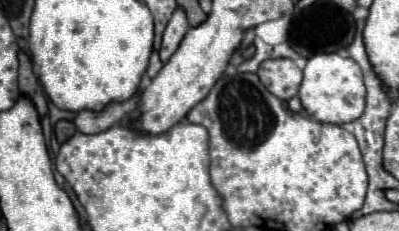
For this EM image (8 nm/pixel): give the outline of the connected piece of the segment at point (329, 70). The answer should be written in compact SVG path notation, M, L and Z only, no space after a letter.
M338 53L312 55L304 67L304 79L302 79L298 97L308 117L320 123L332 123L332 125L350 123L358 119L364 111L366 89L364 89L360 67L350 57L342 57Z

